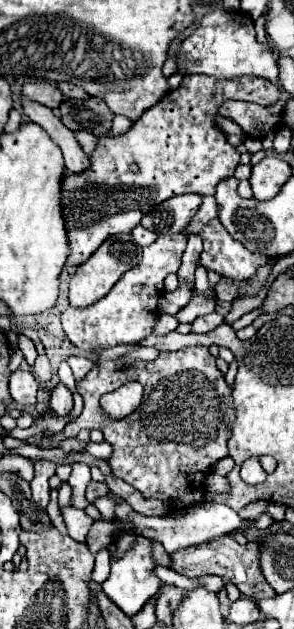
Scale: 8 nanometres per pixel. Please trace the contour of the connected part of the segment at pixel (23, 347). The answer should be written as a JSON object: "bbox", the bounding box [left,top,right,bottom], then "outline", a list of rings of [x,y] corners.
{"bbox":[19,338,38,366],"outline":[[[21,338],[19,340],[19,350],[23,352],[23,356],[25,356],[25,360],[29,362],[29,366],[35,362],[38,352],[35,348],[34,343],[29,340],[29,338]]]}

